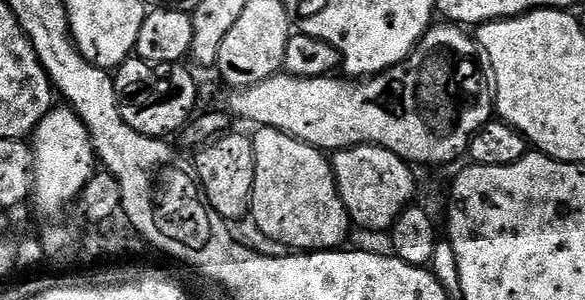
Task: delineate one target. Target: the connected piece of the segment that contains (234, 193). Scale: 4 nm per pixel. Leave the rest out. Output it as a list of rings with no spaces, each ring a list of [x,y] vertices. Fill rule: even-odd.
[[[227,132],[197,150],[198,158],[194,161],[193,176],[196,178],[202,196],[215,214],[223,222],[238,221],[250,211],[250,196],[254,182],[254,142],[242,133]]]

